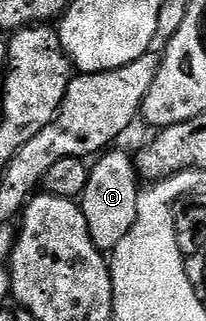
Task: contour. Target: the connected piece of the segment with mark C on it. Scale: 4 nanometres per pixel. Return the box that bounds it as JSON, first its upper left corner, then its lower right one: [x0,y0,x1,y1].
[80,147,140,251]

